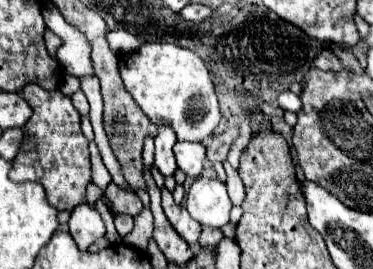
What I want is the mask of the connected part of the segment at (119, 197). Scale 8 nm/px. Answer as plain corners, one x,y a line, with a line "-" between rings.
113,182
107,186
105,190
105,198
109,204
109,210
113,214
129,214
129,216
137,216
141,214
141,210
145,208
143,202
137,198
137,194
129,194
121,188
117,188

